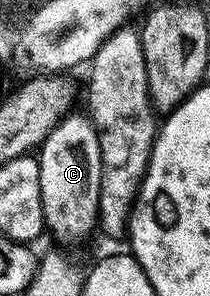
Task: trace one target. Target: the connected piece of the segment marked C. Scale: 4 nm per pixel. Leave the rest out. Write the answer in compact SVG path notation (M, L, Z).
M87 116L63 117L38 147L42 211L47 232L64 245L76 245L97 228L102 179L102 147L100 135Z

